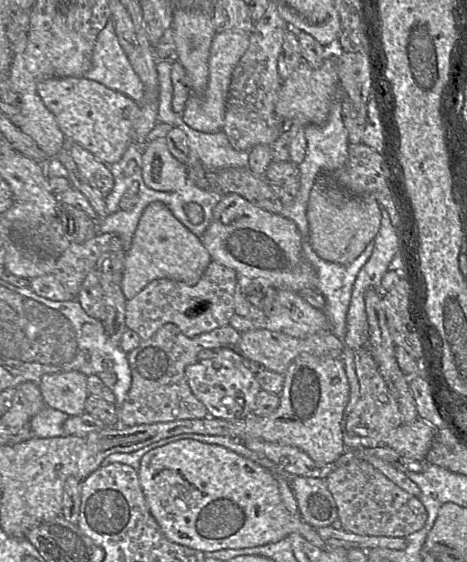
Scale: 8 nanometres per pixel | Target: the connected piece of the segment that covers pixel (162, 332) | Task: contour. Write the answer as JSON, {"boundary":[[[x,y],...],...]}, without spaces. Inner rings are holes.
{"boundary":[[[173,323],[163,325],[150,339],[141,341],[139,346],[128,353],[132,382],[127,397],[117,409],[118,423],[121,426],[134,426],[183,419],[201,419],[209,416],[205,405],[191,391],[185,375],[185,369],[187,366],[198,362],[197,356],[202,350],[221,349],[224,347],[235,348],[240,337],[241,334],[230,325],[199,334],[195,337],[185,336]]]}

